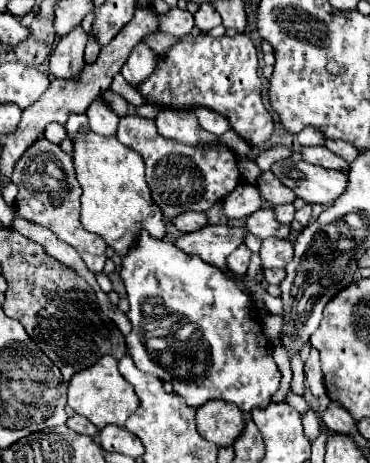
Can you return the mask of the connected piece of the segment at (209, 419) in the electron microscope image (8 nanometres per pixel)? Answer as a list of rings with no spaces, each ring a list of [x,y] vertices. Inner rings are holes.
[[[208,402],[196,410],[198,432],[216,446],[232,446],[242,434],[244,424],[244,414],[226,402]]]

